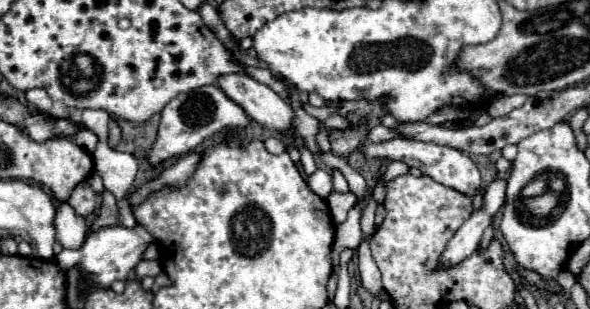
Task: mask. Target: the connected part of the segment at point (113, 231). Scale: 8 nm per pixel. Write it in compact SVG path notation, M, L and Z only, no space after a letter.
M114 225L114 227L104 227L98 229L94 233L88 235L88 239L84 241L84 245L76 251L72 249L62 249L60 255L56 255L56 263L68 271L72 267L80 267L80 271L86 275L86 283L82 285L86 291L90 289L90 285L100 285L100 287L110 287L112 281L116 279L126 279L128 273L136 267L136 263L140 261L142 253L146 251L146 247L154 243L152 233L148 233L142 225L136 225L134 229L126 229L124 225Z

